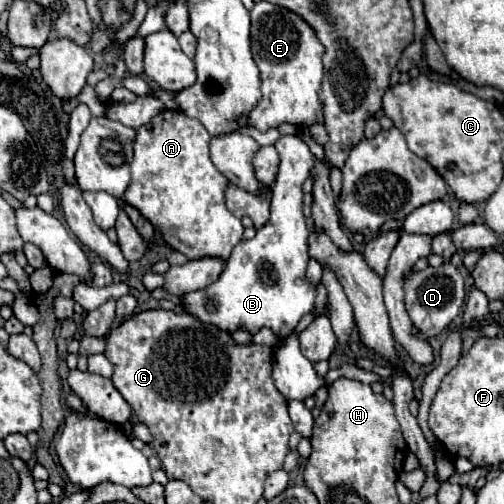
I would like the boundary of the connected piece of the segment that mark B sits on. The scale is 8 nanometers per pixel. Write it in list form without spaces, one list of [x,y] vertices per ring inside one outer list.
[[[281,135],[275,141],[275,149],[279,151],[281,165],[279,165],[277,179],[271,185],[273,197],[271,197],[269,223],[265,227],[261,227],[251,241],[241,241],[235,245],[235,249],[231,251],[231,257],[225,263],[223,273],[219,275],[219,279],[215,283],[211,283],[205,289],[199,289],[199,291],[183,293],[183,311],[187,311],[189,315],[195,315],[199,321],[215,325],[217,329],[227,331],[227,333],[243,329],[253,335],[255,331],[267,327],[267,329],[275,331],[275,335],[279,335],[279,339],[283,339],[283,335],[289,335],[297,327],[297,323],[301,321],[303,315],[311,313],[315,309],[315,295],[317,295],[315,285],[305,275],[307,265],[309,265],[309,255],[307,255],[309,229],[305,225],[305,217],[301,211],[301,205],[303,205],[301,185],[309,177],[315,157],[299,135]]]

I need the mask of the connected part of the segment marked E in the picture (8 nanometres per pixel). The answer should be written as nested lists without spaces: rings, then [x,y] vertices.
[[[269,1],[255,3],[255,7],[251,9],[251,51],[261,71],[261,93],[263,93],[261,103],[249,113],[251,127],[267,131],[271,127],[279,127],[281,123],[307,125],[307,127],[313,123],[323,123],[323,111],[321,111],[323,105],[317,95],[323,79],[323,45],[315,37],[315,31],[305,23],[305,19]]]

